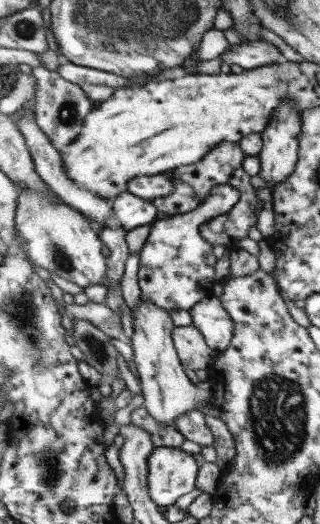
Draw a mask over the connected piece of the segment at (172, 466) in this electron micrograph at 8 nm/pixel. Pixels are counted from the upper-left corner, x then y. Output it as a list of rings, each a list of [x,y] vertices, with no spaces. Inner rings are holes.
[[[155,447],[148,459],[148,490],[154,502],[165,508],[196,489],[200,464],[177,447]]]

